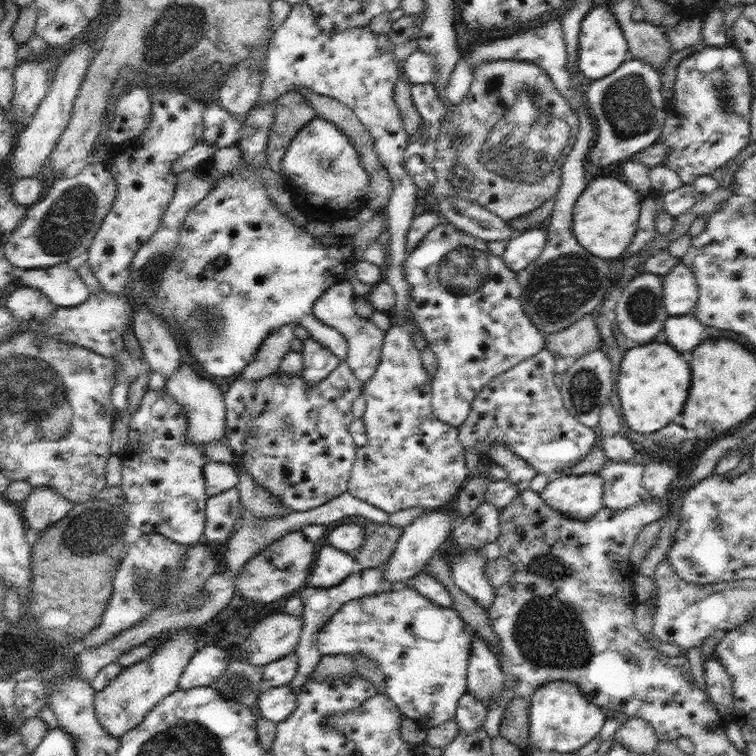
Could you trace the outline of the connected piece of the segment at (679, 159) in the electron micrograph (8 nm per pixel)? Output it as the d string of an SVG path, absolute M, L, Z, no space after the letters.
M706 45L683 58L676 67L676 73L673 99L667 104L667 118L656 142L667 149L663 165L674 170L683 183L692 185L698 176L706 176L718 168L724 169L727 162L734 160L751 142L752 71L743 53L736 47Z

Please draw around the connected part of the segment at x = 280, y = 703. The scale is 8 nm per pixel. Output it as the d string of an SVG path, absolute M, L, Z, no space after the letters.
M291 683L262 691L256 703L256 712L278 724L286 720L298 705L297 689Z

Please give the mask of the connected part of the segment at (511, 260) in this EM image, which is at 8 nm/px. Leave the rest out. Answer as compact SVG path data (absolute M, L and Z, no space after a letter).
M528 229L523 233L516 233L507 240L503 260L510 270L518 273L540 256L547 242L548 236L542 229Z

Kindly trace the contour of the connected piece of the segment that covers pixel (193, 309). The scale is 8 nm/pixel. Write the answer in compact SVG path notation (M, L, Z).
M240 151L240 158L242 158L242 171L240 171L240 174L236 173L236 175L228 175L228 177L223 176L220 178L215 184L215 187L210 191L210 194L200 200L195 208L192 208L192 211L188 214L187 220L184 222L182 230L180 230L178 244L176 244L176 248L171 251L171 256L168 256L165 260L166 266L163 267L162 274L158 275L159 283L156 284L159 284L159 287L153 290L151 284L154 283L144 283L138 280L137 284L134 286L134 295L136 295L136 298L134 298L134 302L132 303L146 303L146 305L158 315L158 319L166 324L170 335L174 336L175 331L182 332L186 340L186 344L184 345L187 345L189 350L192 351L192 355L194 355L198 363L202 365L202 368L210 376L226 378L238 374L238 372L242 372L244 367L256 357L256 353L262 342L264 342L264 339L268 338L268 335L277 328L290 323L306 328L316 342L319 342L324 348L328 348L328 350L332 351L340 361L346 361L348 345L344 335L338 332L334 327L328 326L321 320L318 320L318 318L314 316L313 306L327 288L344 280L344 271L347 267L355 263L355 257L345 256L342 249L332 249L328 246L324 247L320 241L320 237L308 233L305 226L296 224L298 219L293 220L292 218L288 218L286 214L279 212L276 204L270 199L270 193L268 193L266 184L264 184L262 172L258 172L258 169L256 169L254 165L250 165L248 161L244 160L242 151Z

